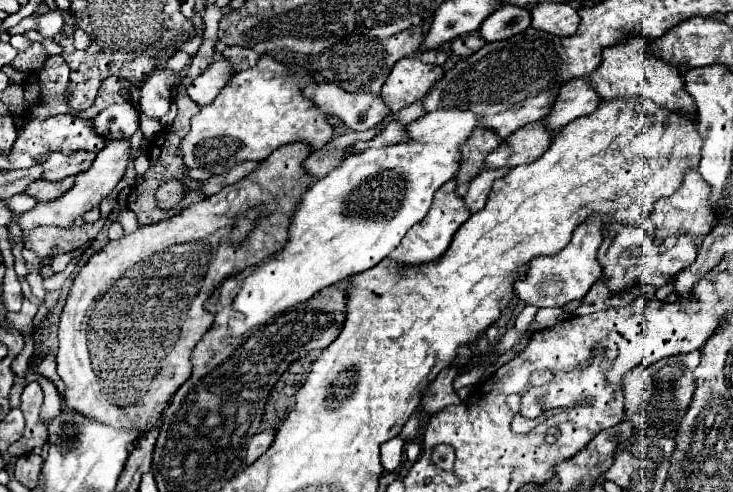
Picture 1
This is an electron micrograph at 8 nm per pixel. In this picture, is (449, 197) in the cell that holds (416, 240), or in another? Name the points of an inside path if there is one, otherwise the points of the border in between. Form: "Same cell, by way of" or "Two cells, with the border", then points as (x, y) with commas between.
Same cell, by way of (412, 232), (421, 232), (447, 217)

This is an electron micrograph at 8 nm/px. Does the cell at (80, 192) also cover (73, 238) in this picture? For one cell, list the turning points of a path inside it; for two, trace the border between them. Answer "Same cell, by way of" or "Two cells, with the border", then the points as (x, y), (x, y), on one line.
Two cells, with the border (25, 237), (34, 228), (37, 228), (38, 226), (59, 226), (60, 228), (70, 229), (72, 228), (72, 226), (75, 225)

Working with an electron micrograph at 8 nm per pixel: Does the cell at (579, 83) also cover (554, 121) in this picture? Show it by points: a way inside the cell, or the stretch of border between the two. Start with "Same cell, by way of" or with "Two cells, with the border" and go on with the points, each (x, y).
Same cell, by way of (578, 102)

